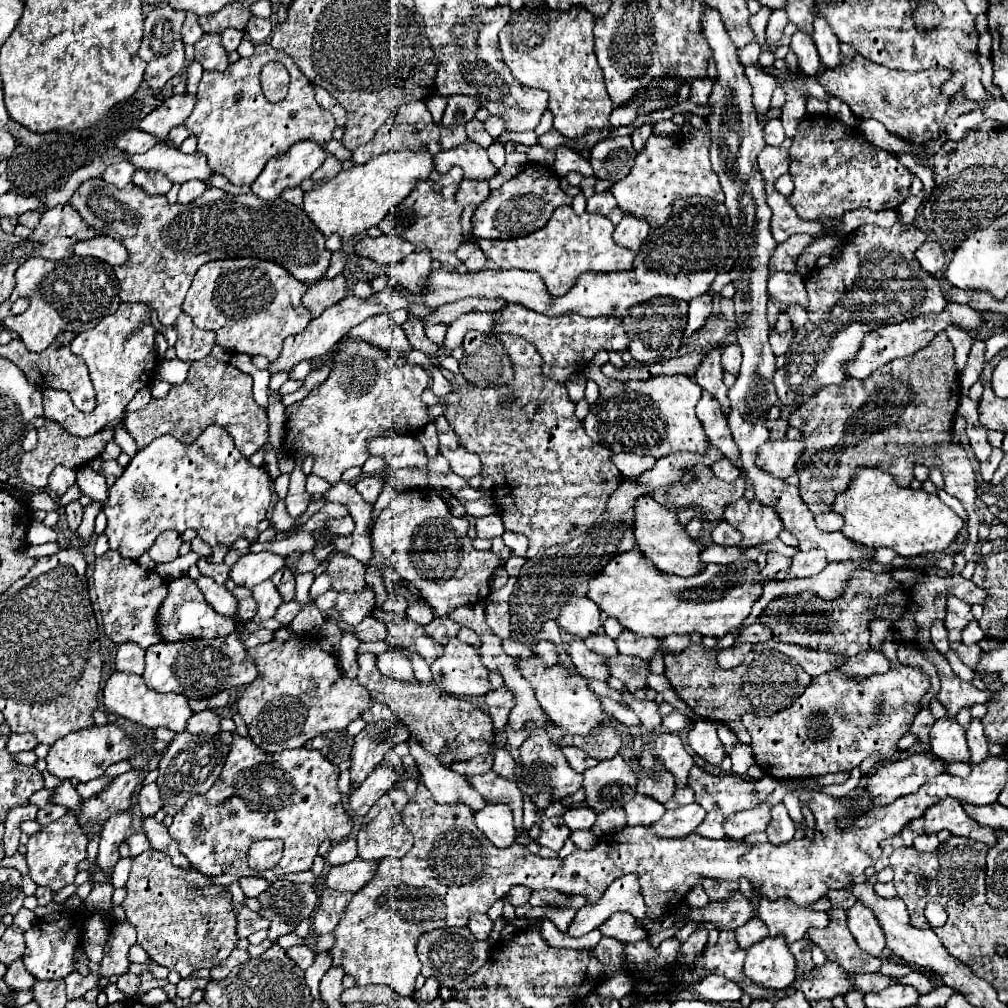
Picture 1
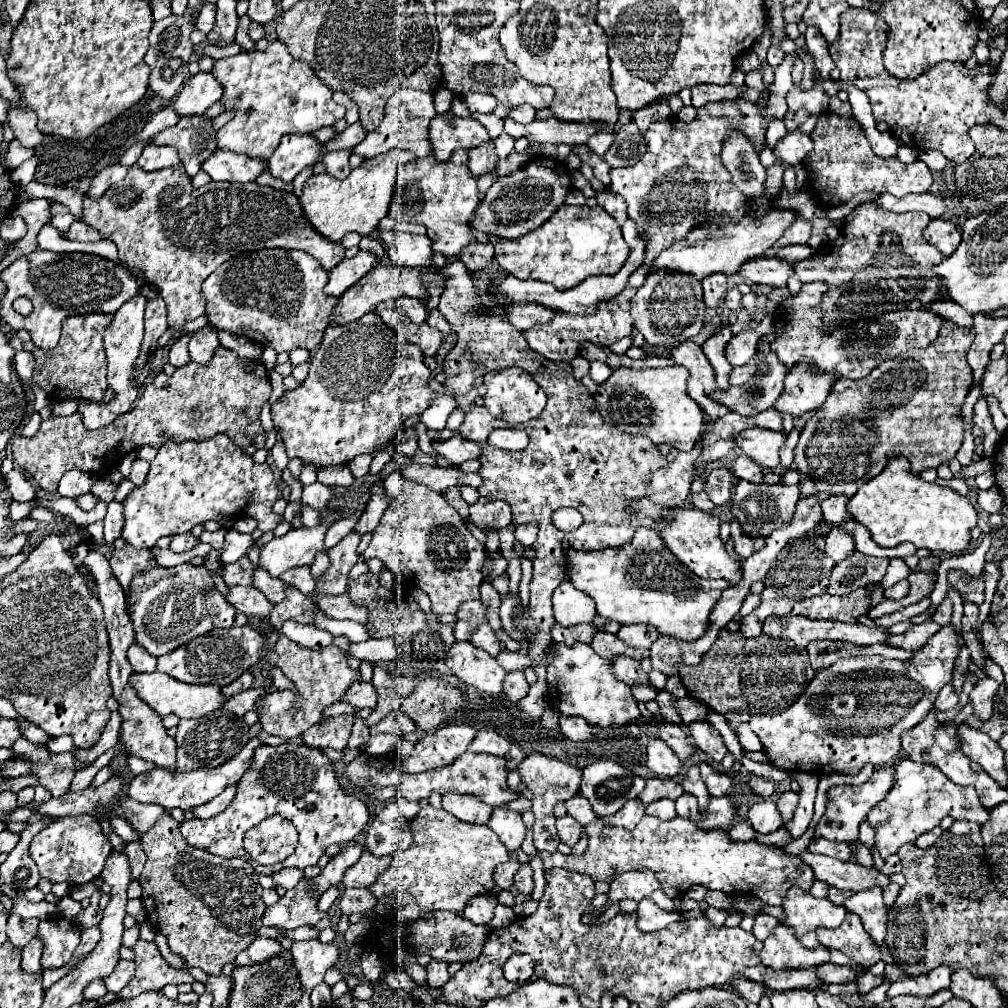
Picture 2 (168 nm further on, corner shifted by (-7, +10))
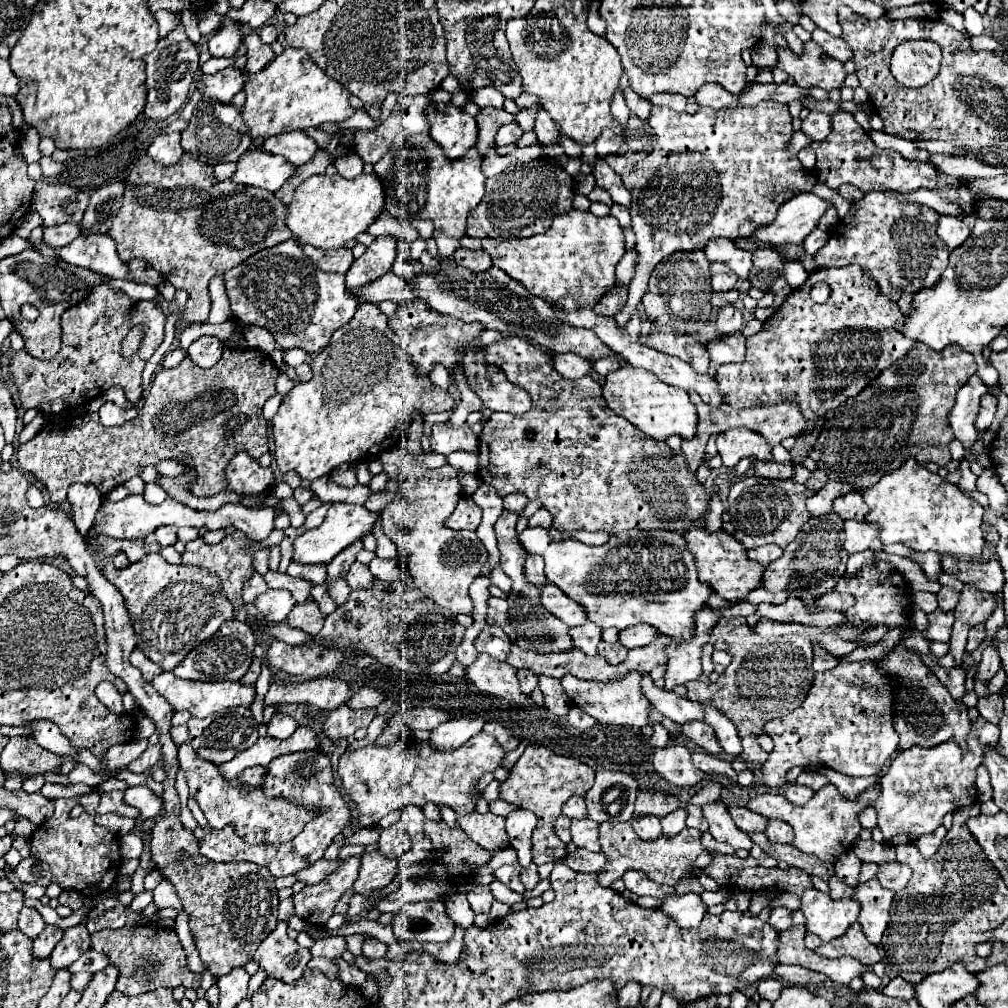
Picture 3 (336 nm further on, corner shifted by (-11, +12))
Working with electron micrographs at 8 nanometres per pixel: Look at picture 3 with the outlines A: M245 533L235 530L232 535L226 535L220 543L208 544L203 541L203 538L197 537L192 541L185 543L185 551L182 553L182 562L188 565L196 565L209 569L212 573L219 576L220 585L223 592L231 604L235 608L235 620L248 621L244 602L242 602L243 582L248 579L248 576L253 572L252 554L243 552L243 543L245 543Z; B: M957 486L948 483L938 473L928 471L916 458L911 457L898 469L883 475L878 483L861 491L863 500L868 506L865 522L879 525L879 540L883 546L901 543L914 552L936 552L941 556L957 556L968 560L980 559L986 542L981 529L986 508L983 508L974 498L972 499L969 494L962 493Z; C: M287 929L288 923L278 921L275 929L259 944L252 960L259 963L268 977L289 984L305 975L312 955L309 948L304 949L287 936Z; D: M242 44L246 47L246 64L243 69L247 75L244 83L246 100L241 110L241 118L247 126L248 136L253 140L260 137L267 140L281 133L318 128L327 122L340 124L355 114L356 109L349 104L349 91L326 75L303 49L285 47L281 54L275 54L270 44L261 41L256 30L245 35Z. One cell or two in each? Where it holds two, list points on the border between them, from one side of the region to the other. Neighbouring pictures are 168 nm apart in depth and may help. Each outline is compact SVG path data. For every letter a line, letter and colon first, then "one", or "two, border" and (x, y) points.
A: one
B: one
C: one
D: two, border (276, 54), (258, 70), (247, 74)

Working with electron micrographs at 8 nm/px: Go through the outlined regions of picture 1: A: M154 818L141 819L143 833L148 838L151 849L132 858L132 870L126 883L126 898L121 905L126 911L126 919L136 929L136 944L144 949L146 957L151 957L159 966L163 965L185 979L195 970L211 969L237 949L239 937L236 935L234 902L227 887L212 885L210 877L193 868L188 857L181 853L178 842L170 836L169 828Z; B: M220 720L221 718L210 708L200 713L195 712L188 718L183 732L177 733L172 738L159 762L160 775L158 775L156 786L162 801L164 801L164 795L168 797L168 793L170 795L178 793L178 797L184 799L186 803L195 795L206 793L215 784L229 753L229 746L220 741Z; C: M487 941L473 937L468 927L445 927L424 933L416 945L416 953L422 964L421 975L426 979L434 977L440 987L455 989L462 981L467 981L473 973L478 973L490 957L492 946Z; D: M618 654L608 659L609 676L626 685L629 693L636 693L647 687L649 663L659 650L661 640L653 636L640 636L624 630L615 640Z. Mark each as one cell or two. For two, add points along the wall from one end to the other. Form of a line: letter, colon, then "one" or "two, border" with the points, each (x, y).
A: two, border (151, 848), (163, 851), (175, 866), (184, 869), (193, 868)
B: two, border (183, 732), (191, 734), (218, 734)
C: one
D: two, border (618, 654), (639, 656), (645, 659)

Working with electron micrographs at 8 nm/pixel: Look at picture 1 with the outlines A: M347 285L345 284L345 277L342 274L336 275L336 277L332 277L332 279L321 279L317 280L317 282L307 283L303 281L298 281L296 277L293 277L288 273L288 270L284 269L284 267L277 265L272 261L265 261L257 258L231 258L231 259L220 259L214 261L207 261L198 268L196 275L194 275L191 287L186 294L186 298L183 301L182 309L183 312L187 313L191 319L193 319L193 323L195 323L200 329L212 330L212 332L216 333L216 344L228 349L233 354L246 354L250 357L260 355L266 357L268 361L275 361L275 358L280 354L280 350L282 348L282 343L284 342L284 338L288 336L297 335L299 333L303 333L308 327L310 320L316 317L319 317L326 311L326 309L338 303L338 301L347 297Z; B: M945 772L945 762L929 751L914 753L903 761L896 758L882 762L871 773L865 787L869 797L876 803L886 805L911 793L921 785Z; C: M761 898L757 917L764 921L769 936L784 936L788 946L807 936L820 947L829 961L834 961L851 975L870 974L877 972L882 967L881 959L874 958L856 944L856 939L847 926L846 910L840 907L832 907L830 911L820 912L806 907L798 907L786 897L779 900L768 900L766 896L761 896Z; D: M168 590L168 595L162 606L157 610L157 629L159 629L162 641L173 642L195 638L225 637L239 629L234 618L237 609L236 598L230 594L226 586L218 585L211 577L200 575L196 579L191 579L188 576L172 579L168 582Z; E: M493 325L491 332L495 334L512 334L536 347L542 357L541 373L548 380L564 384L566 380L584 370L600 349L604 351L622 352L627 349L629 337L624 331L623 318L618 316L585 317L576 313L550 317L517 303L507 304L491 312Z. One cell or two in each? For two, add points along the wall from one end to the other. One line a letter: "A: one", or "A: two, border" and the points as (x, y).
A: two, border (310, 283), (301, 296), (300, 302), (313, 317)
B: one
C: two, border (827, 911), (828, 923), (821, 928), (811, 927), (806, 932), (807, 935)
D: two, border (193, 579), (204, 599), (215, 610), (226, 616), (233, 617)
E: one

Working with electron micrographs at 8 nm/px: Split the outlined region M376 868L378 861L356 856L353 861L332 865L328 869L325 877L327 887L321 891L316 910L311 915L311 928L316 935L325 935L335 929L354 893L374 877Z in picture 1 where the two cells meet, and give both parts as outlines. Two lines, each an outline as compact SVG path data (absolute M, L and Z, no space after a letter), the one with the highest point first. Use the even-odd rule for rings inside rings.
M356 856L348 863L332 865L325 877L325 885L336 891L356 893L374 877L376 868L378 861Z
M328 886L321 891L316 910L311 915L311 928L314 933L319 936L331 933L336 924L339 924L352 897L354 893L336 891Z

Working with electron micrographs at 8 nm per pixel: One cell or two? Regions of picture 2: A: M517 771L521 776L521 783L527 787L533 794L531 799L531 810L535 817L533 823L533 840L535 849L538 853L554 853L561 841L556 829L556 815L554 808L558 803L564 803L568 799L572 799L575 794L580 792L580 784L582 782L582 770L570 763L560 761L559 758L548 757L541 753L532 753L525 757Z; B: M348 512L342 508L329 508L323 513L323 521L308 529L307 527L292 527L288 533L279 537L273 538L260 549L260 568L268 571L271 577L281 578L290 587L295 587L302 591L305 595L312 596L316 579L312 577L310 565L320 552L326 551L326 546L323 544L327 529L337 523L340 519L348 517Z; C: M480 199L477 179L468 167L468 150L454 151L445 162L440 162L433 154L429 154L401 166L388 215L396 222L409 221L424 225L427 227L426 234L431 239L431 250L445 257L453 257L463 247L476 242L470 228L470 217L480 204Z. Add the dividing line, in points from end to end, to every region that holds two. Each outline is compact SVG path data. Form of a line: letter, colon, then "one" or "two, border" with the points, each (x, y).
A: one
B: two, border (309, 566), (294, 566), (285, 570), (280, 577)
C: one

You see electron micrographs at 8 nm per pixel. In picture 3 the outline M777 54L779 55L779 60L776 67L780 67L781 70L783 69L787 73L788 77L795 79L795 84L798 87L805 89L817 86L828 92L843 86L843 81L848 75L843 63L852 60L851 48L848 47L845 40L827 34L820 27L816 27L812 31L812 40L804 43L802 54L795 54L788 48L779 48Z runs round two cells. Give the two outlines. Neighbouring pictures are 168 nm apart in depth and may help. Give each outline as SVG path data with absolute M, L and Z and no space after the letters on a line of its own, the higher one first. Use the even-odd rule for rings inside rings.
M816 27L812 31L812 41L815 41L815 44L819 45L819 48L823 49L828 57L832 57L832 59L836 59L841 63L852 60L851 48L848 47L845 40L827 34L820 27Z
M812 40L804 43L802 54L795 54L788 48L779 48L777 54L776 67L795 79L795 84L802 89L817 86L829 92L841 88L848 75L843 63L828 57Z

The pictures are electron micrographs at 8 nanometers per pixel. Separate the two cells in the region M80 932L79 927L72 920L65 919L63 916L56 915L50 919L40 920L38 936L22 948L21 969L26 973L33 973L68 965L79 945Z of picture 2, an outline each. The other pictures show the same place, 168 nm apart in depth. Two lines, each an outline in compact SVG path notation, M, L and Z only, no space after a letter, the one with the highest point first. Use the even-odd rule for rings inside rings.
M52 916L40 920L38 937L44 942L44 951L40 963L42 970L68 965L80 942L80 929L70 919Z
M38 936L29 941L26 947L22 948L21 969L26 973L33 973L42 970L41 957L44 951L44 942Z

